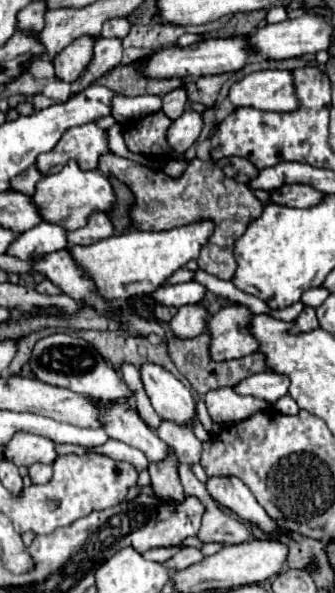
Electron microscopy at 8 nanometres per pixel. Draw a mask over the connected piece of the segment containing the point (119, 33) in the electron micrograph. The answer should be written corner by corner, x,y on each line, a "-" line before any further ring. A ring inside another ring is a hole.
107,19
107,23
103,23
103,37
125,37
129,33
131,23
127,19

